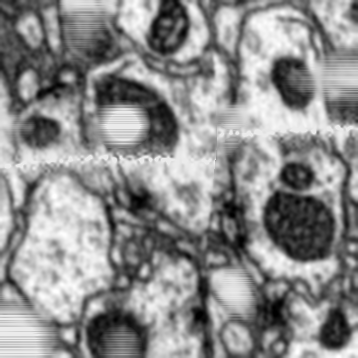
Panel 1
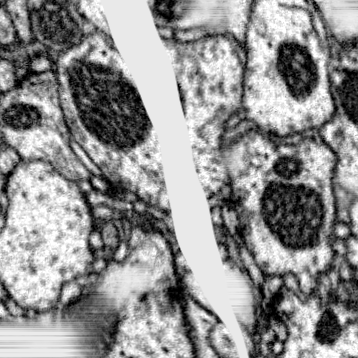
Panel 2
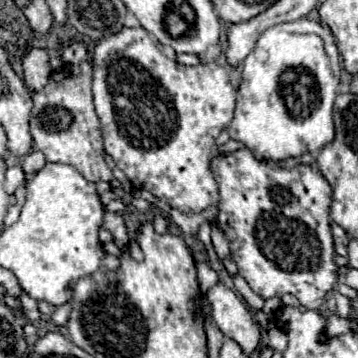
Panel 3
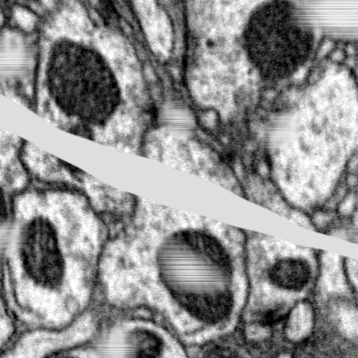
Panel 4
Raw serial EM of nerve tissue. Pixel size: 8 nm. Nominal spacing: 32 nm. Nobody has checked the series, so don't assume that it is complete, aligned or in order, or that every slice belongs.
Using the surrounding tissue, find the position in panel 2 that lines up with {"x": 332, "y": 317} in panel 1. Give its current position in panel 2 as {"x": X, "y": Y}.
{"x": 324, "y": 314}

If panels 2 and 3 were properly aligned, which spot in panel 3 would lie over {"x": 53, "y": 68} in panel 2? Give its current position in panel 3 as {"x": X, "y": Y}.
{"x": 88, "y": 61}

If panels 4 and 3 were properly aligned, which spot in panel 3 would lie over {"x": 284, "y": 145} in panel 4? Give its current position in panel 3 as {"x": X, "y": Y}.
{"x": 84, "y": 212}

